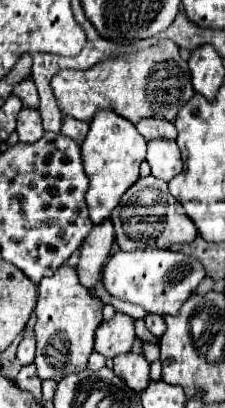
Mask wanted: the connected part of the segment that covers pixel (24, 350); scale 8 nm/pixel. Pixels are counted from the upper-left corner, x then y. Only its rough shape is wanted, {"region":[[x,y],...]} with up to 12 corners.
{"region":[[23,337],[17,349],[21,365],[35,359],[35,337]]}

